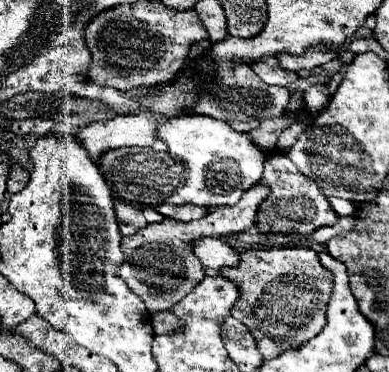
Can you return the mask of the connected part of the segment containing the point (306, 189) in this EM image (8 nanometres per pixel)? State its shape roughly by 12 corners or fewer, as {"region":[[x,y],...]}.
{"region":[[286,157],[266,161],[262,233],[306,237],[336,223],[330,201]]}

